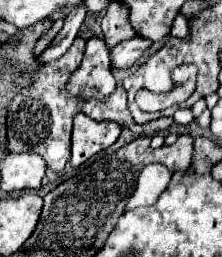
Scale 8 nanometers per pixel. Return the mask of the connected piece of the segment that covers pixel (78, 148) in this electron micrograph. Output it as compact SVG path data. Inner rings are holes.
M79 112L75 116L71 135L71 166L77 168L91 156L103 152L117 142L121 126L113 120L93 120L87 114Z

